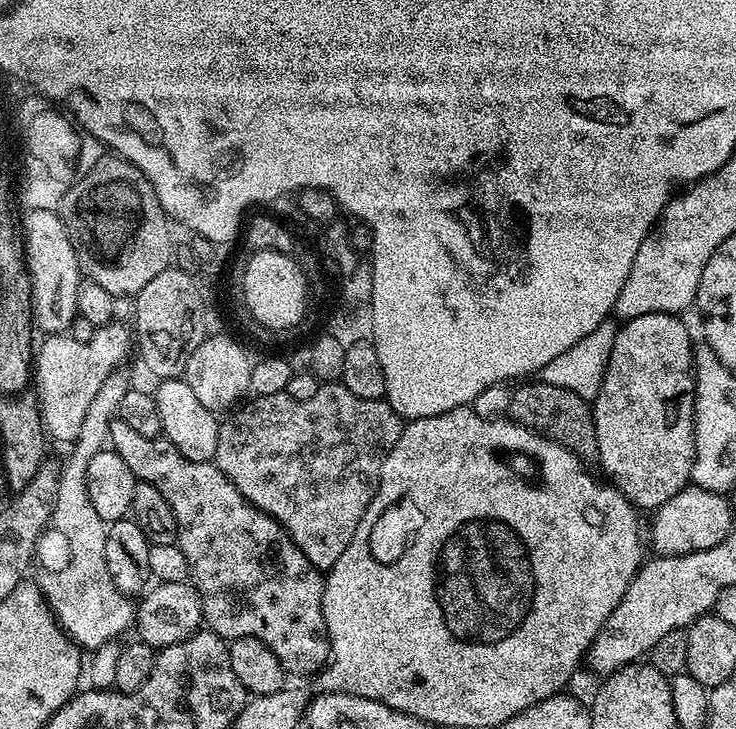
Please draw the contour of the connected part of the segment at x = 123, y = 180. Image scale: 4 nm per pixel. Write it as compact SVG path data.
M118 155L101 156L78 183L70 186L62 205L62 215L81 273L87 279L98 282L98 286L110 290L114 297L134 298L142 290L142 286L148 285L153 278L158 278L158 274L162 274L162 270L173 263L174 241L172 242L172 232L168 229L170 217L162 210L142 170Z

